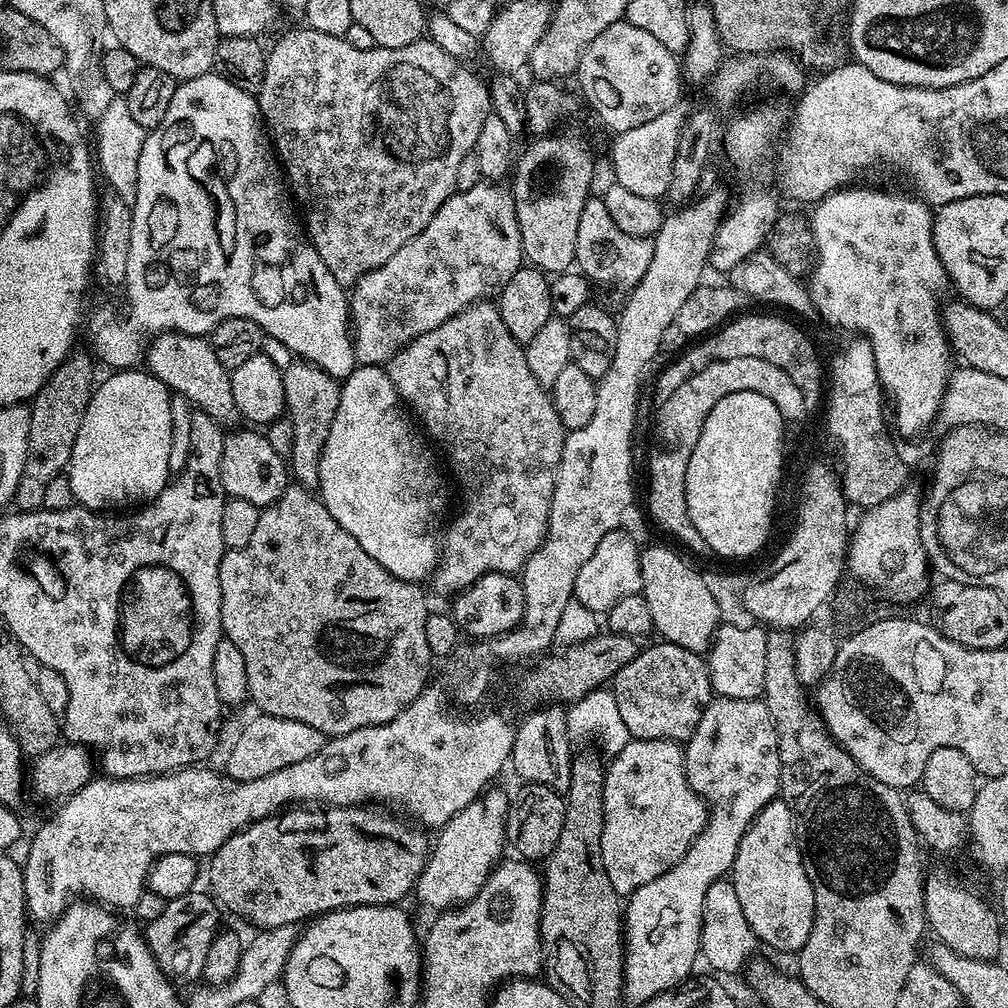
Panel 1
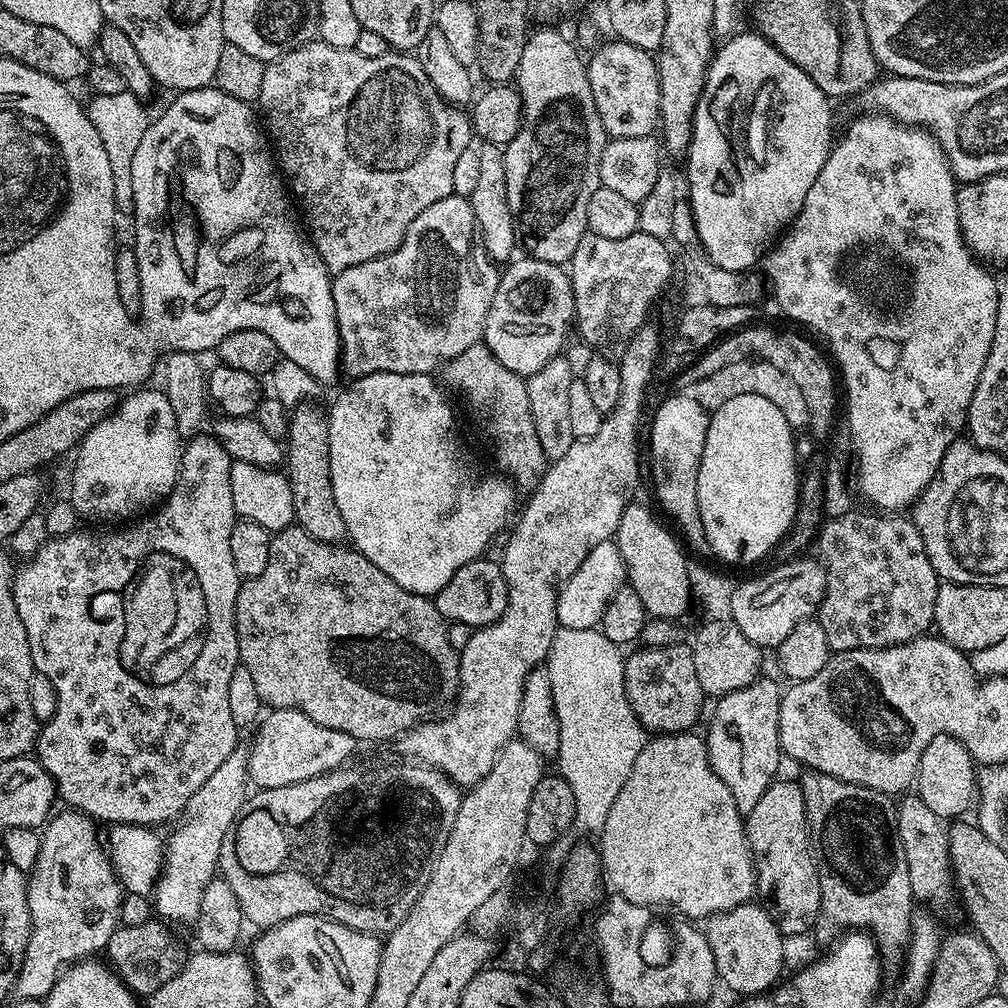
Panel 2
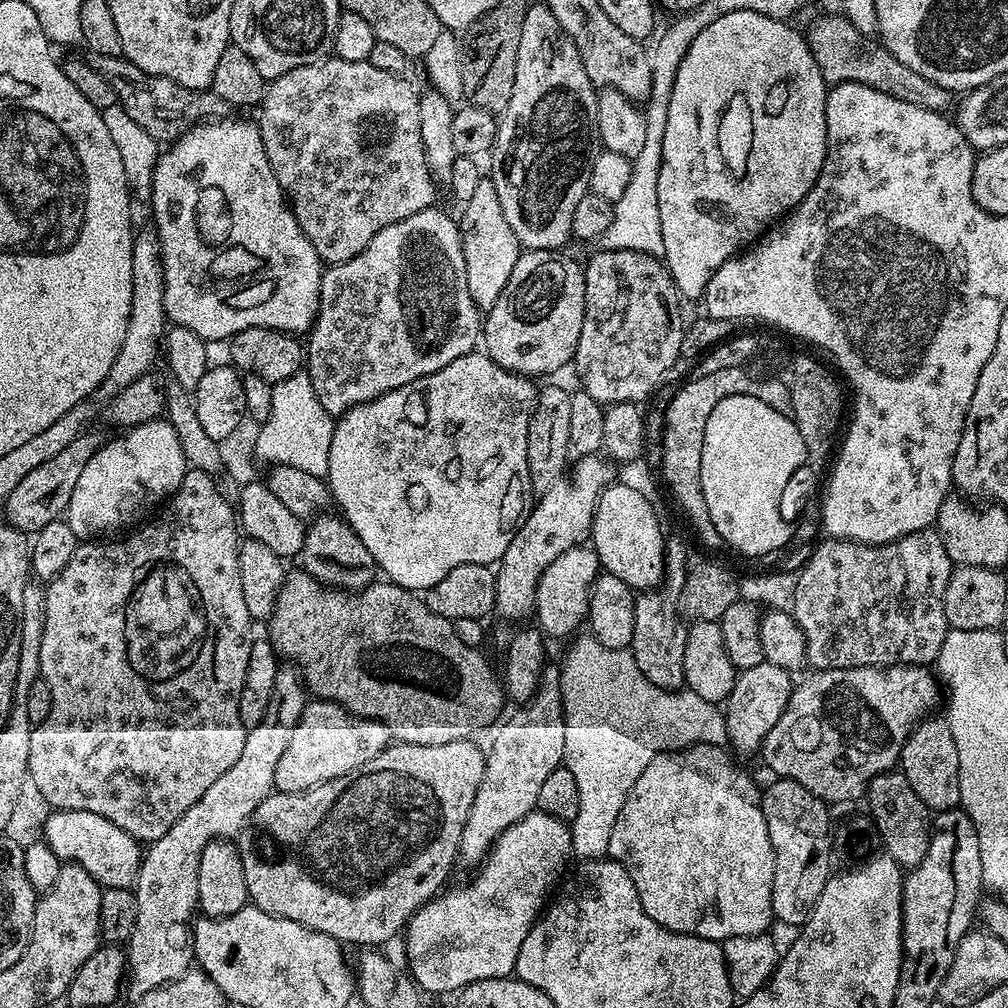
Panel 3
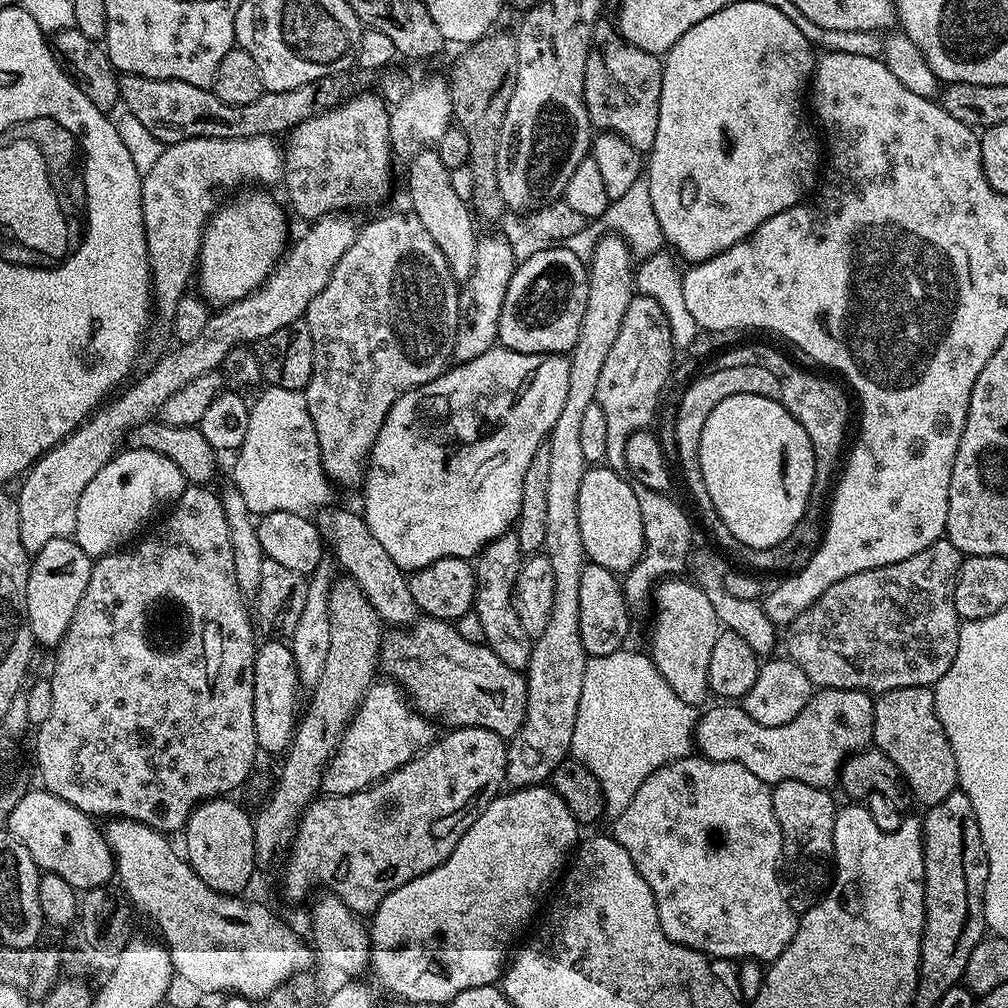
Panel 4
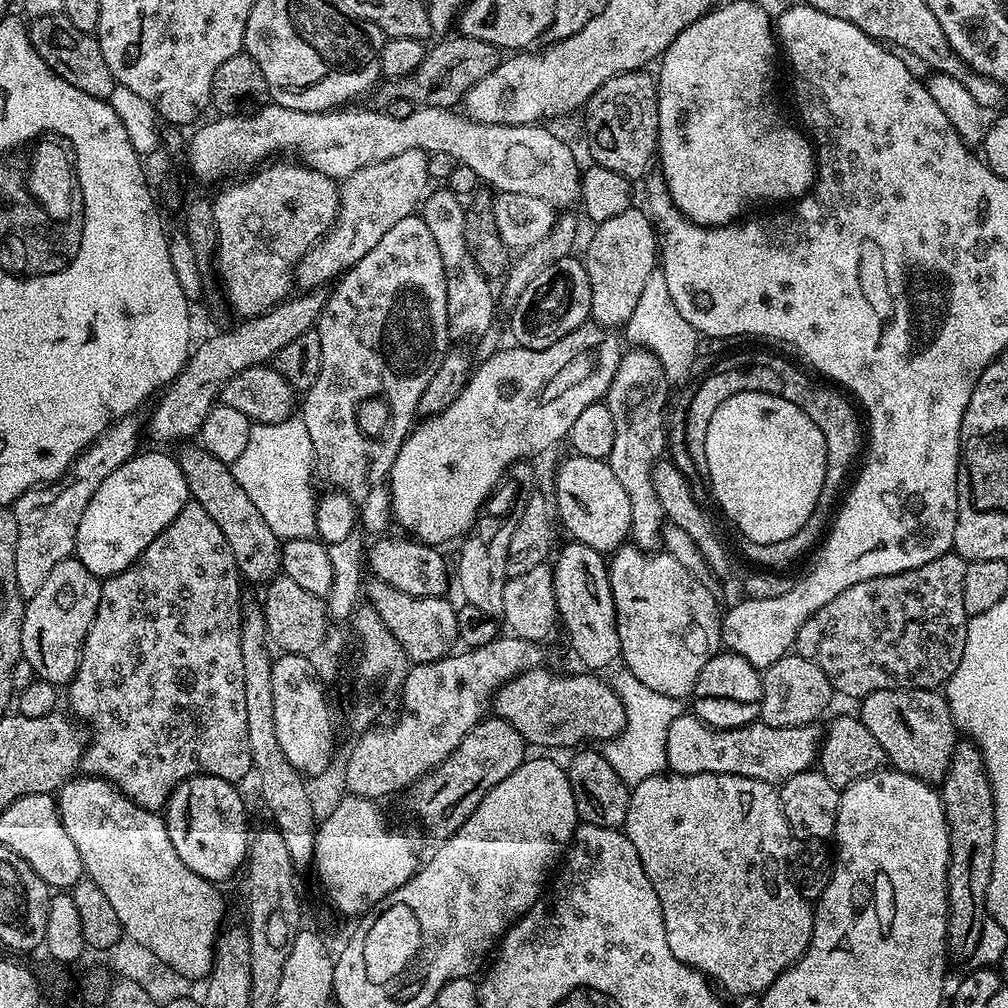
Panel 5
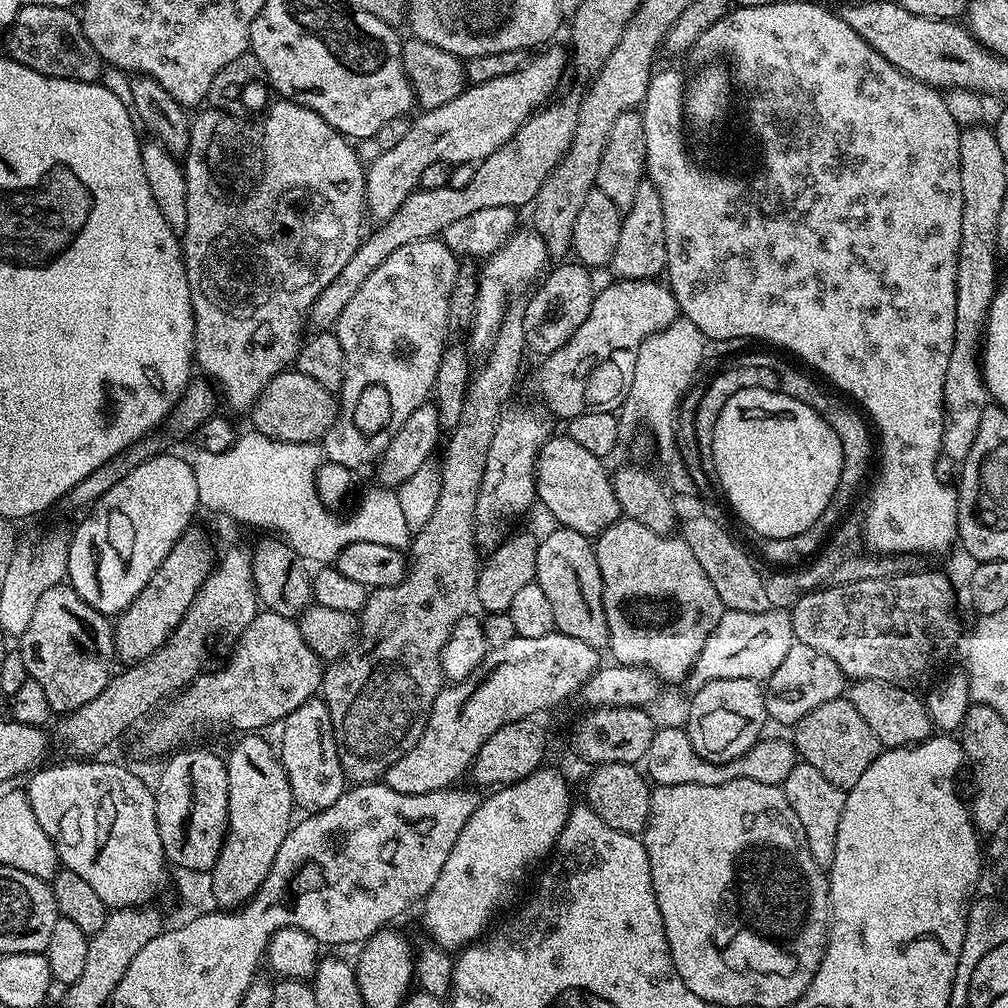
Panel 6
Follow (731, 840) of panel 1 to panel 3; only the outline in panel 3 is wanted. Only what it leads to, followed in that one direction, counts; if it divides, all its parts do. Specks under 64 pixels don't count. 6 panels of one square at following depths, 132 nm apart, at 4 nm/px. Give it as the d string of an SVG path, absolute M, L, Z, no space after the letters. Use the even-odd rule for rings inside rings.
M767 662L743 669L737 675L734 690L728 696L723 709L724 721L728 727L728 744L733 753L741 752L748 756L751 752L759 753L763 749L766 734L774 730L778 718L782 718L790 702L793 687L793 673Z

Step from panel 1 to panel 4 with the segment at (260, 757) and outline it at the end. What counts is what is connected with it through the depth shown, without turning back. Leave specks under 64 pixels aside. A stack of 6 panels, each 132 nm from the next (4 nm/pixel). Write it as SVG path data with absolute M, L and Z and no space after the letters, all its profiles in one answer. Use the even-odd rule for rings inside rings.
M395 682L373 683L364 695L360 708L352 715L336 745L336 752L324 770L322 788L329 796L354 794L376 784L383 776L410 762L429 744L433 743L433 721L421 714L410 703L403 688Z

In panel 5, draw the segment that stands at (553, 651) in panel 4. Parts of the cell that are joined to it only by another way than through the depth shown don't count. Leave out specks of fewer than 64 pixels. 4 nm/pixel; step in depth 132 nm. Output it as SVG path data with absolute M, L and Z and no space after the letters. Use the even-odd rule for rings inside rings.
M639 206L627 208L622 214L614 218L606 218L606 222L595 225L591 229L592 237L588 240L588 249L582 255L582 263L586 274L590 278L590 290L592 291L591 319L600 327L609 330L620 330L625 327L634 314L634 306L638 306L638 298L642 298L642 289L646 286L646 278L657 271L658 268L658 233L656 225L652 223L651 216L645 209Z

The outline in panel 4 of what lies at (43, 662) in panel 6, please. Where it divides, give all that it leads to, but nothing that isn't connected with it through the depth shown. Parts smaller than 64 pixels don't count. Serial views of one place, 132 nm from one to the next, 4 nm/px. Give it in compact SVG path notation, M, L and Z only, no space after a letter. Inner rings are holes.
M67 536L50 538L50 542L46 542L46 546L31 557L26 582L26 610L32 639L37 645L45 644L48 650L52 650L60 643L70 626L74 610L78 608L78 602L82 602L82 594L86 594L93 563L93 557L88 556L75 539Z

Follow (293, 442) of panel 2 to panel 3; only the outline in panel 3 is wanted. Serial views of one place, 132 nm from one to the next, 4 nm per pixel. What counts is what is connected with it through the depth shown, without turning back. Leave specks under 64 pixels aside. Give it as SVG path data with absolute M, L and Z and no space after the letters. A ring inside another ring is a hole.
M321 514L307 525L302 553L303 571L309 572L317 582L333 590L345 593L360 592L377 579L378 569L370 550L362 546L362 538L352 529L348 521L339 515Z

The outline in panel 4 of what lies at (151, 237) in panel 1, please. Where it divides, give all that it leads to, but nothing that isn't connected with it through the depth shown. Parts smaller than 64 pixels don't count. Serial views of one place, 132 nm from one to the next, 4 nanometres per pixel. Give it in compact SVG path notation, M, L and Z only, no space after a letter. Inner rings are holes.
M252 190L256 192L244 192L241 191L240 197L237 200L232 200L229 204L221 203L217 207L216 211L212 214L212 219L208 221L208 224L204 228L204 238L200 241L200 258L198 261L198 271L195 273L195 283L200 283L200 289L198 289L198 295L205 304L209 306L227 306L235 303L236 300L246 298L254 289L261 288L265 282L268 281L269 276L276 271L277 264L280 263L282 257L285 255L286 249L289 247L290 239L288 240L288 224L284 221L284 212L280 209L280 204L272 196L267 196L267 191L264 190Z

